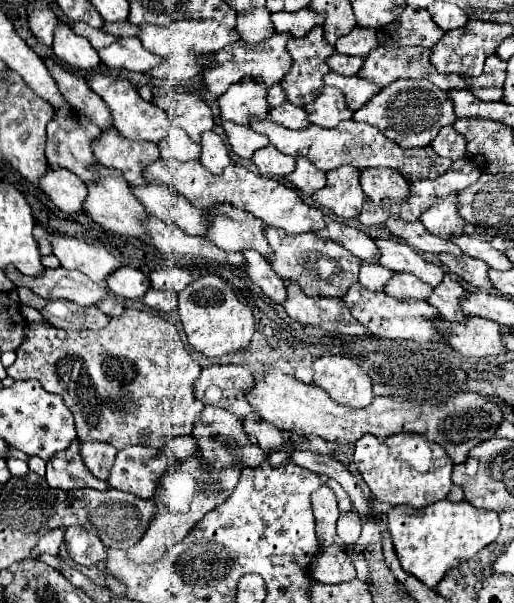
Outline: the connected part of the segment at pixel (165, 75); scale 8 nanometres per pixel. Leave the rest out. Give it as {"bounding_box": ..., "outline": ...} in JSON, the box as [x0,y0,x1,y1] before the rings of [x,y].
{"bounding_box":[137,20,239,82],"outline":[[[179,20],[179,22],[171,22],[167,26],[141,26],[139,28],[139,36],[137,36],[143,44],[143,48],[147,48],[151,54],[159,56],[163,62],[155,68],[149,68],[145,74],[149,78],[163,78],[163,80],[171,80],[171,82],[179,82],[179,80],[193,80],[201,74],[201,68],[197,64],[199,56],[205,56],[207,52],[215,52],[219,48],[223,48],[225,44],[239,40],[239,36],[235,34],[233,28],[227,28],[215,20]]]}

